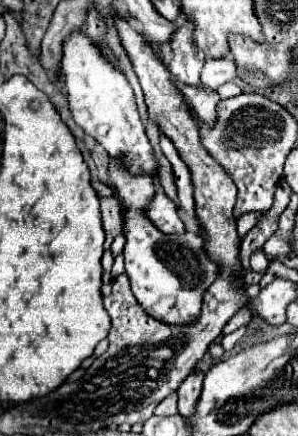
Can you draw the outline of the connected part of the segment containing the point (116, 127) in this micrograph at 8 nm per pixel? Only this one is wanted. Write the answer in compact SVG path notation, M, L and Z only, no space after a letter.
M74 28L64 42L62 54L62 74L68 92L70 112L80 128L100 142L112 158L124 158L124 164L130 172L150 172L156 174L158 162L154 160L152 146L144 134L144 126L136 108L134 90L128 84L126 76L104 58L100 46L92 44L92 38Z

